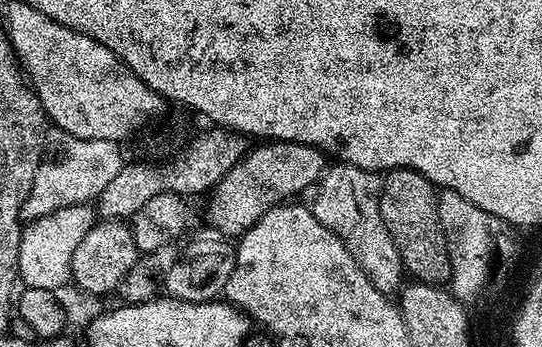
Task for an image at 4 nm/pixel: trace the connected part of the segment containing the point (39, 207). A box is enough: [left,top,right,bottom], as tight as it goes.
[21,124,124,221]

